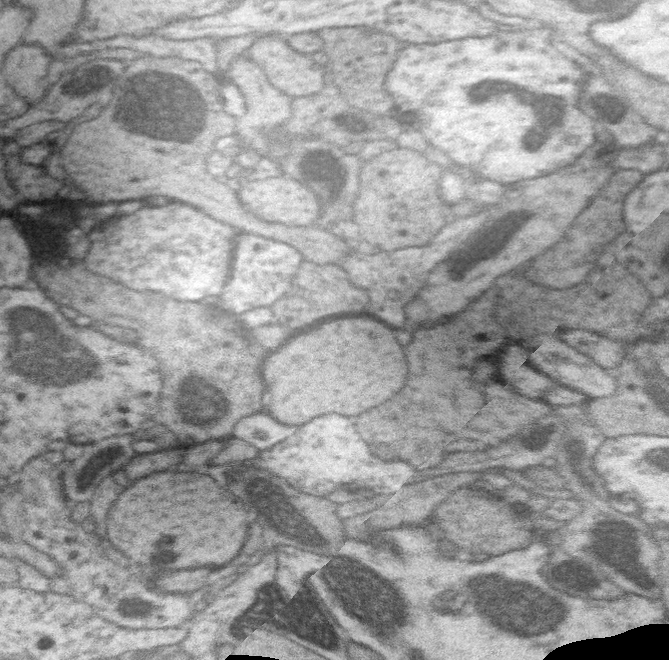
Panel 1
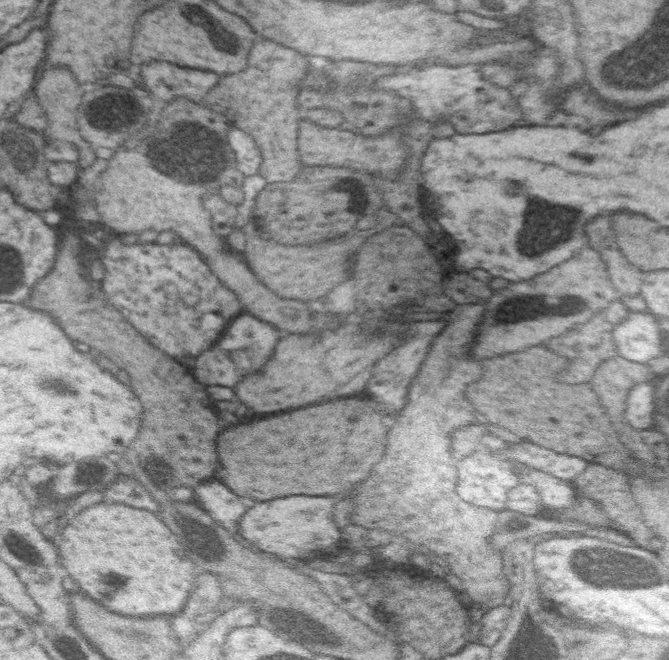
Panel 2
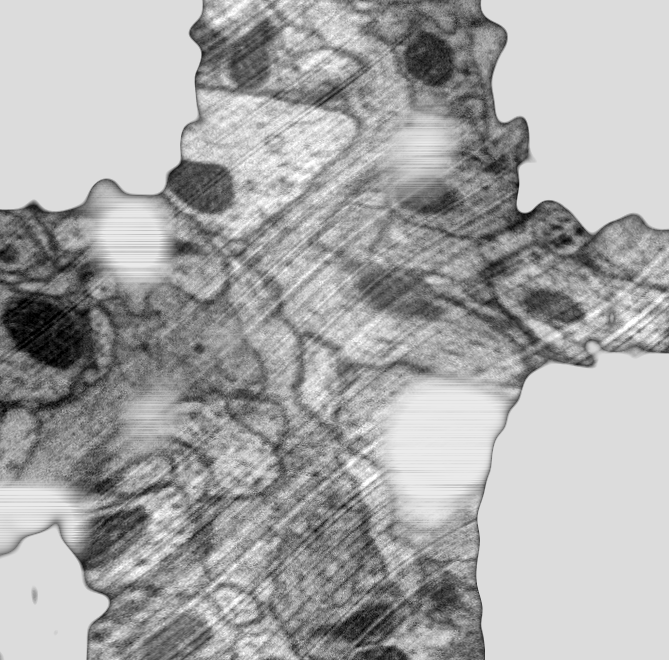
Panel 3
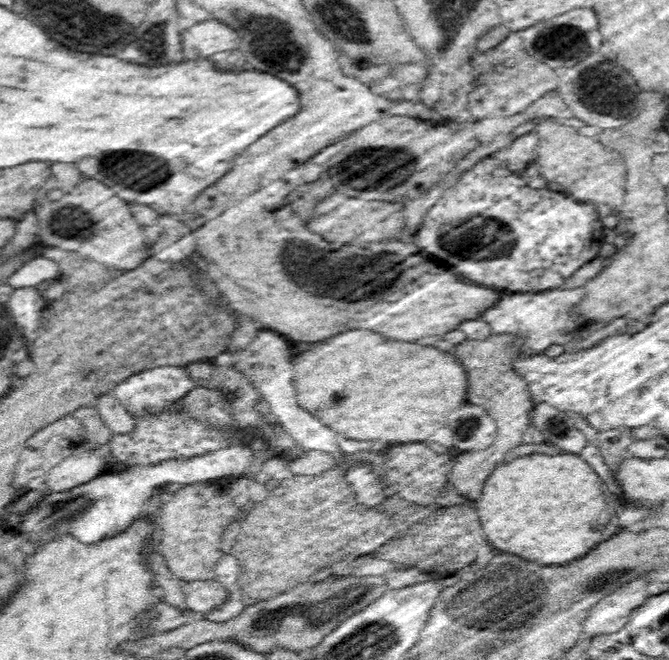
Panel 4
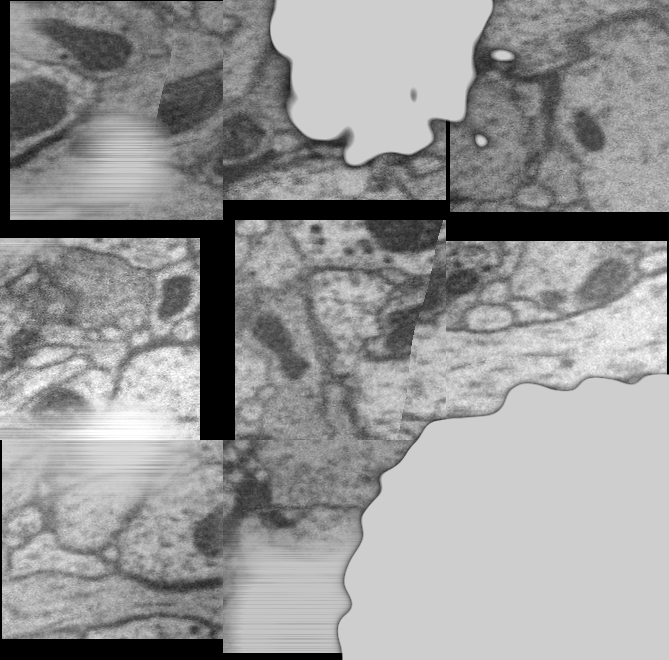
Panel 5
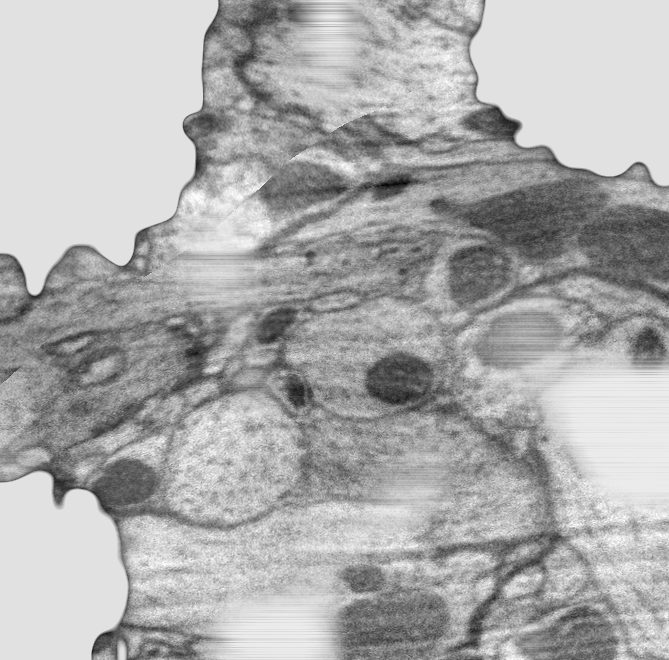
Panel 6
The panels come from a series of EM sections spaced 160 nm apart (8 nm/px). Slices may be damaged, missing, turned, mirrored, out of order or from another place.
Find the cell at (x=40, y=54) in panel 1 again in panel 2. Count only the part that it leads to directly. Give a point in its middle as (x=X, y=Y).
(x=59, y=95)

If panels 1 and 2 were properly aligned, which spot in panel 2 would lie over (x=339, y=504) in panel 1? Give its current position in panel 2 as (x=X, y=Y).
(x=319, y=578)

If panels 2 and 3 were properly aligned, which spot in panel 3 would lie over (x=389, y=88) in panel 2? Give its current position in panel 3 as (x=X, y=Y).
(x=399, y=70)

